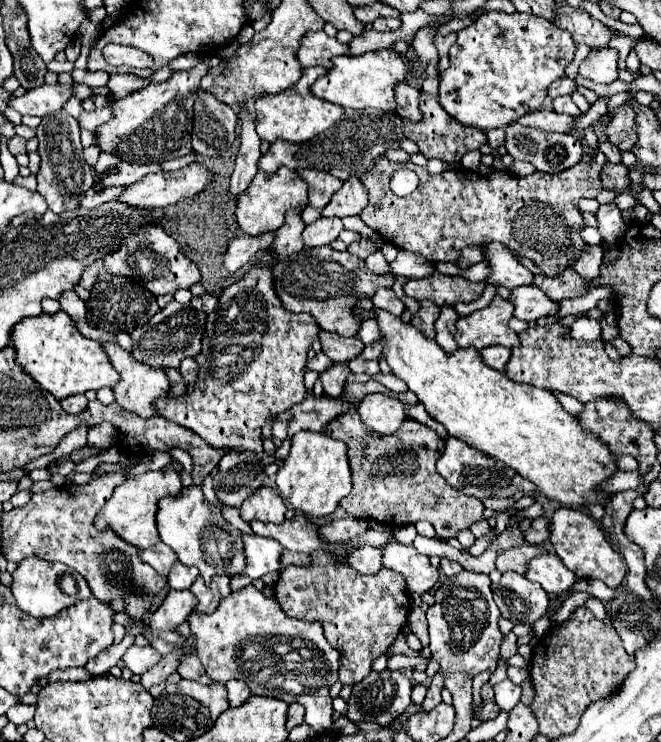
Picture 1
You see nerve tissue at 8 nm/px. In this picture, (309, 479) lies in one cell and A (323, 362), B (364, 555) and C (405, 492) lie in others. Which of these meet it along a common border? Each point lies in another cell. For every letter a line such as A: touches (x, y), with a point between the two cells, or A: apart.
A: apart
B: apart
C: touches (348, 462)

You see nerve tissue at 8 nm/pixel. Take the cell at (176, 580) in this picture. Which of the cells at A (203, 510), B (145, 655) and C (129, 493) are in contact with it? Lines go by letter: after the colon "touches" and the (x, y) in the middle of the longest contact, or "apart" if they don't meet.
A: touches (189, 565)
B: apart
C: apart

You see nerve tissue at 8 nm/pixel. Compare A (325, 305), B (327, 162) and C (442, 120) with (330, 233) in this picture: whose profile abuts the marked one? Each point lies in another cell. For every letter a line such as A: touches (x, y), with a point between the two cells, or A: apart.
A: touches (316, 247)
B: apart
C: apart

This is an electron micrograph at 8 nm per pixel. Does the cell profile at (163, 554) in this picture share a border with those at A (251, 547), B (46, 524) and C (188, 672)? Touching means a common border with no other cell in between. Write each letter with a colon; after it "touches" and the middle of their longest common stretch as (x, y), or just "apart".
A: apart
B: touches (150, 565)
C: apart

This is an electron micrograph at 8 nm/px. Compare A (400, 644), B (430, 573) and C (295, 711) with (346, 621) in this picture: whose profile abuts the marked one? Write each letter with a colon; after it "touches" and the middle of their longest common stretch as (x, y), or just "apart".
A: touches (396, 636)
B: touches (402, 575)
C: apart

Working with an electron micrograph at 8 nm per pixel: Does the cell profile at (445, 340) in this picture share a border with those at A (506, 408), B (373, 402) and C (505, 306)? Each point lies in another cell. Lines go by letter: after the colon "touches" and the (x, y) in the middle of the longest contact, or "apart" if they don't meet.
A: touches (443, 349)
B: apart
C: touches (455, 333)

